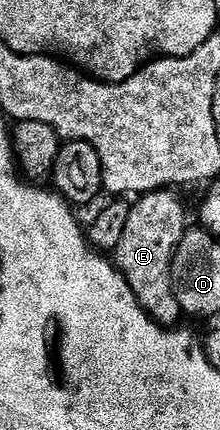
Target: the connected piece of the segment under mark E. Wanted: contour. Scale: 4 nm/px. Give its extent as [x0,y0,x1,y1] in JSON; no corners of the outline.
[112,188,188,327]

